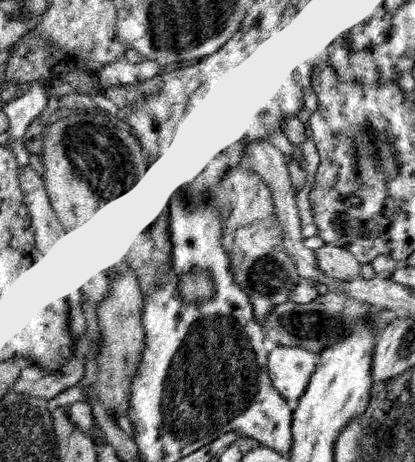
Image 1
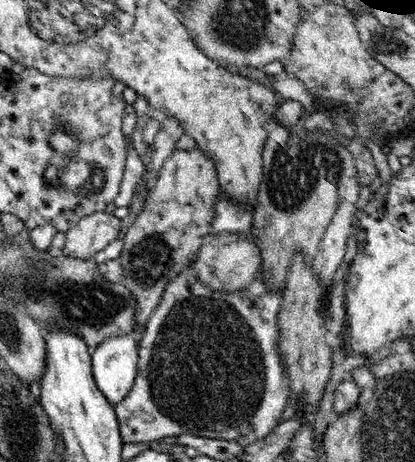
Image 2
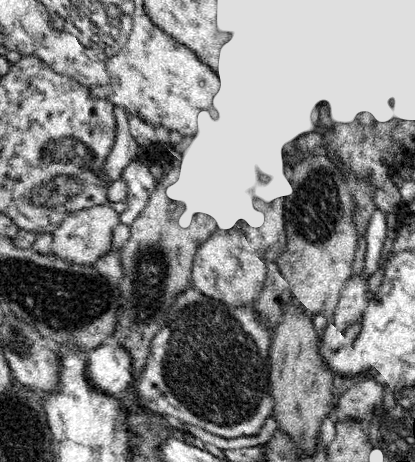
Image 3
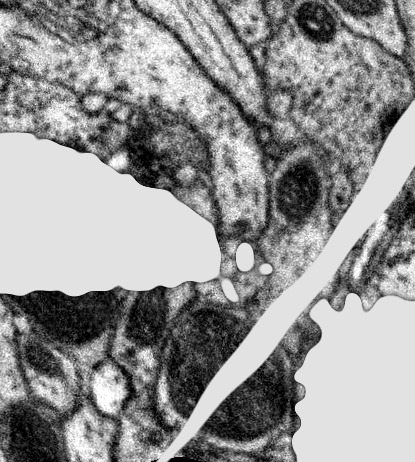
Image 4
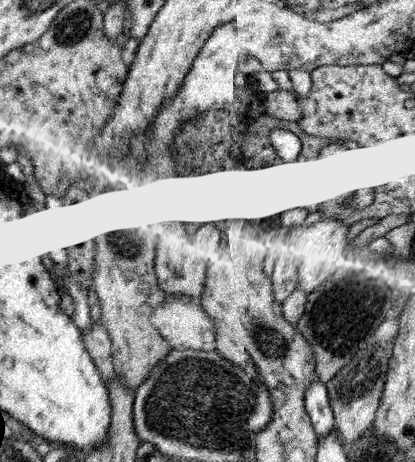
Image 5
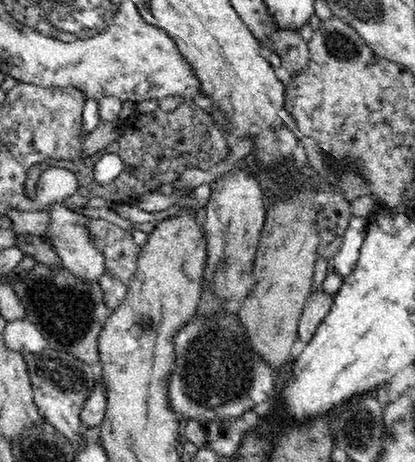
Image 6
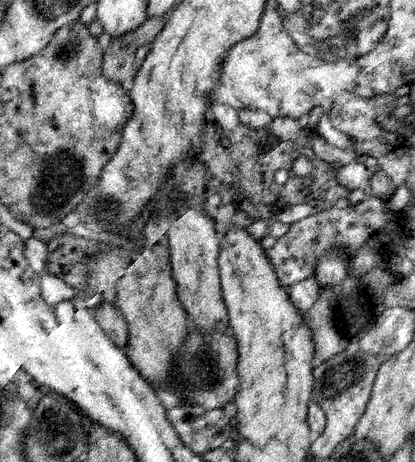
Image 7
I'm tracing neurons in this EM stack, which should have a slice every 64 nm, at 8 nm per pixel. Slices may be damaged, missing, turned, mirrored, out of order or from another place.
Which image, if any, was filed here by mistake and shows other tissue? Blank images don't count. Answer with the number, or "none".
none

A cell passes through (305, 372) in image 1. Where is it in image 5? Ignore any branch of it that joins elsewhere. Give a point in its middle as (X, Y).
(321, 414)

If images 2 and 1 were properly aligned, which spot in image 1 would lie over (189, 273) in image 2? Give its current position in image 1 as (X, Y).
(227, 293)

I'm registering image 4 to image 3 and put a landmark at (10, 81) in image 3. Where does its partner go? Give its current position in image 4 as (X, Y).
(5, 89)

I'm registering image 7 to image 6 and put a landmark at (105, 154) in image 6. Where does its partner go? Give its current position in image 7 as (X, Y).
(307, 155)

